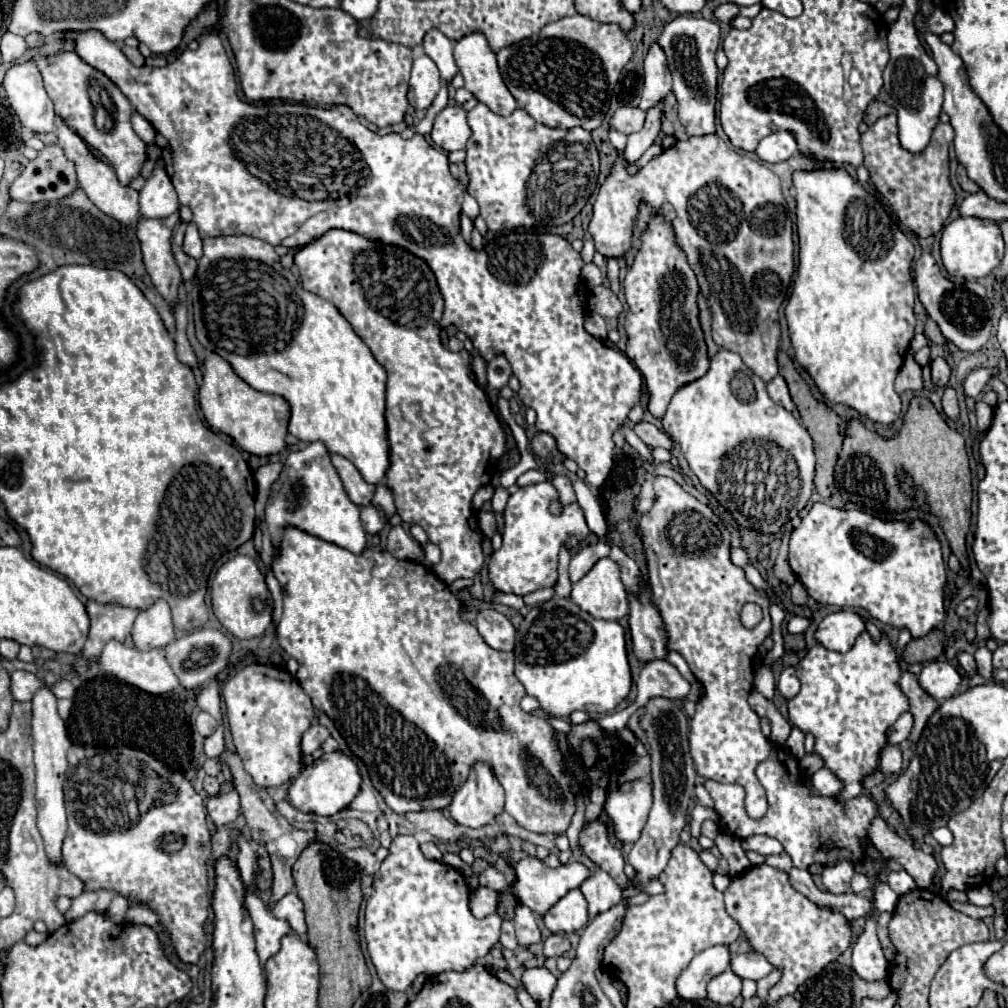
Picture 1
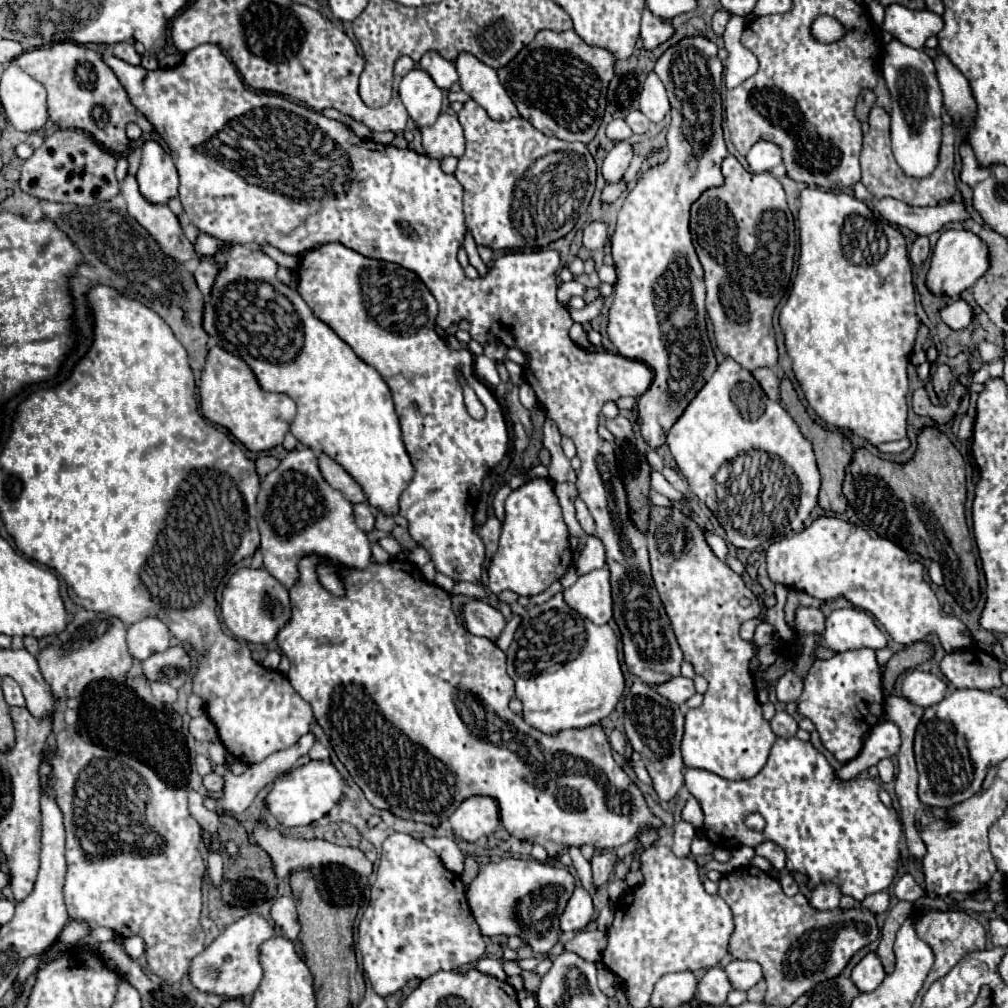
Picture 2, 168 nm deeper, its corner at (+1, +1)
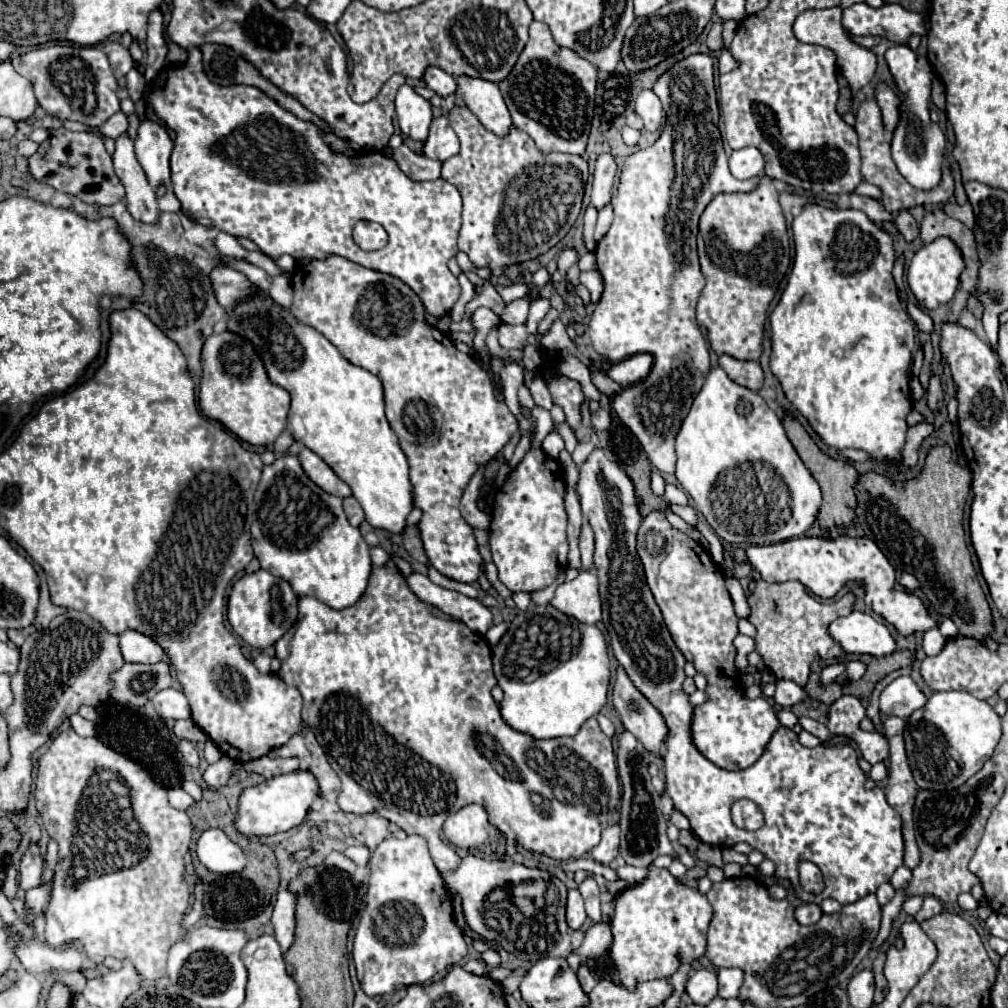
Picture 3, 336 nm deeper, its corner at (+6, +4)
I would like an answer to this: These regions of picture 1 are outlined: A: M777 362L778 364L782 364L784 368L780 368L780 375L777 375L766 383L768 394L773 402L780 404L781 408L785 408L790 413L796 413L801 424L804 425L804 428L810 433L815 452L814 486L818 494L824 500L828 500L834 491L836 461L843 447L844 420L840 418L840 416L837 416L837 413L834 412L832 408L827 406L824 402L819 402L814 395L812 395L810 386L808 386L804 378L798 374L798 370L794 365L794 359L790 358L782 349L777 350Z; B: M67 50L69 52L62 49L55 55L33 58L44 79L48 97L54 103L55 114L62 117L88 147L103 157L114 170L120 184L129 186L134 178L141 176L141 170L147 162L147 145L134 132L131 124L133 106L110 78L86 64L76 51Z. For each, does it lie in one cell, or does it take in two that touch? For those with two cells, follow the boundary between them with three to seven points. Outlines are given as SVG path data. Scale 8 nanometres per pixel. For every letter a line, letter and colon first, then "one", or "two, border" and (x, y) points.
A: two, border (780, 375), (785, 381), (796, 412)
B: one

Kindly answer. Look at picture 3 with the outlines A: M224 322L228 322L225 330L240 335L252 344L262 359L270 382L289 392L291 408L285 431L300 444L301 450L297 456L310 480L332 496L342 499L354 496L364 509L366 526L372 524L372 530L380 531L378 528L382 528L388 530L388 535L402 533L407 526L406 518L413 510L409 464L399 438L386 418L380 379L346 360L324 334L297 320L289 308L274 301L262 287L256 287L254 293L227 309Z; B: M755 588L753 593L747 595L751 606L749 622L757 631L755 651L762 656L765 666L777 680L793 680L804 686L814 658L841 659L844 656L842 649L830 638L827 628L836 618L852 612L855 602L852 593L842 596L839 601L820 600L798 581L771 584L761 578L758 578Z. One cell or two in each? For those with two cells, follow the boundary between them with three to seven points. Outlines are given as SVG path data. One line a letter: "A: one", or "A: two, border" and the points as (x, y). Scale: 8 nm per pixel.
A: two, border (301, 446), (308, 447), (317, 453), (349, 487), (352, 495)
B: one

